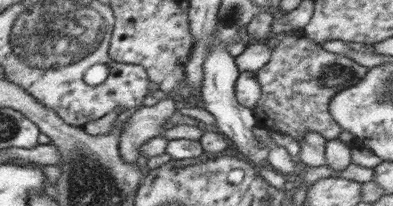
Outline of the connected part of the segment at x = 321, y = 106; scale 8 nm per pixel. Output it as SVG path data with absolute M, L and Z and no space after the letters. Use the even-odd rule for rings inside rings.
M297 33L287 34L272 50L270 60L256 71L261 99L253 109L257 125L301 140L306 132L318 132L328 142L343 131L332 119L329 105L335 94L354 86L367 69L355 66L346 55L324 50L311 39Z

